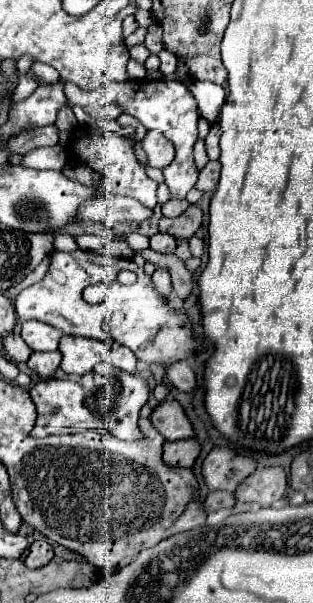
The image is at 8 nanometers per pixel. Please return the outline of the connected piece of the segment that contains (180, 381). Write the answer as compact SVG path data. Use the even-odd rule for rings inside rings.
M186 359L174 361L174 363L166 365L164 369L166 369L166 377L168 377L168 381L170 381L178 391L192 393L194 385L196 385L196 375L194 375L194 371L190 369L190 365L188 365Z

